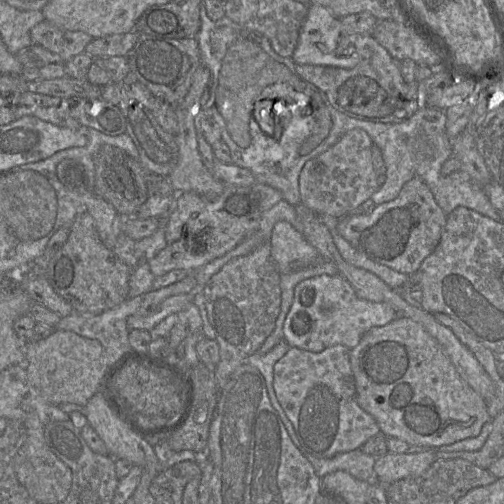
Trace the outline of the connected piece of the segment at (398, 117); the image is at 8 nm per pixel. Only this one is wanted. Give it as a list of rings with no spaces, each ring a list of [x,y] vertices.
[[[370,34],[342,35],[336,49],[339,57],[350,56],[355,50],[359,52],[361,61],[353,69],[343,69],[330,66],[296,64],[295,71],[321,90],[329,103],[338,111],[349,117],[375,123],[401,123],[409,119],[419,109],[417,82],[406,83],[401,75],[400,61],[394,59]]]

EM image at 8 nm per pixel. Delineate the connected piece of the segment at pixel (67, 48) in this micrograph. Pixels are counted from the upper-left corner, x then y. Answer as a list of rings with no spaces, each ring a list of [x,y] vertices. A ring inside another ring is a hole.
[[[46,20],[31,29],[30,37],[32,43],[58,54],[65,62],[83,53],[93,40],[93,37],[85,32],[66,30]]]

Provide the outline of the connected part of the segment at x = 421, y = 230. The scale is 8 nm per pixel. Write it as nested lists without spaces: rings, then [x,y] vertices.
[[[413,177],[392,201],[376,205],[370,213],[339,219],[338,233],[371,260],[407,275],[415,274],[438,246],[447,216],[420,177]]]

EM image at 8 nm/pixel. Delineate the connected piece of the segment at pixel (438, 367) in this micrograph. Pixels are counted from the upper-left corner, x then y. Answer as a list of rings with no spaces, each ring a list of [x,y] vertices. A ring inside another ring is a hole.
[[[396,318],[385,326],[374,327],[368,330],[362,336],[357,346],[350,350],[350,364],[359,406],[376,420],[380,432],[387,438],[397,438],[413,446],[421,446],[427,449],[438,449],[441,446],[477,437],[484,424],[492,420],[485,401],[461,378],[453,365],[451,358],[445,353],[439,343],[420,324],[409,318]]]

